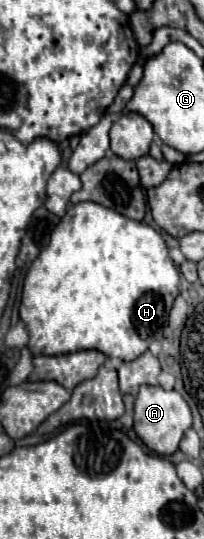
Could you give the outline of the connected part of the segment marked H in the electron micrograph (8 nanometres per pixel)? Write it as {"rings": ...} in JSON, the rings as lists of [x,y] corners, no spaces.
{"rings":[[[96,202],[74,204],[56,224],[48,246],[38,254],[24,278],[20,320],[30,334],[28,350],[34,356],[98,350],[110,358],[130,362],[146,352],[150,342],[162,340],[168,312],[178,296],[178,282],[180,274],[168,256],[168,248],[152,226],[130,220]]]}

